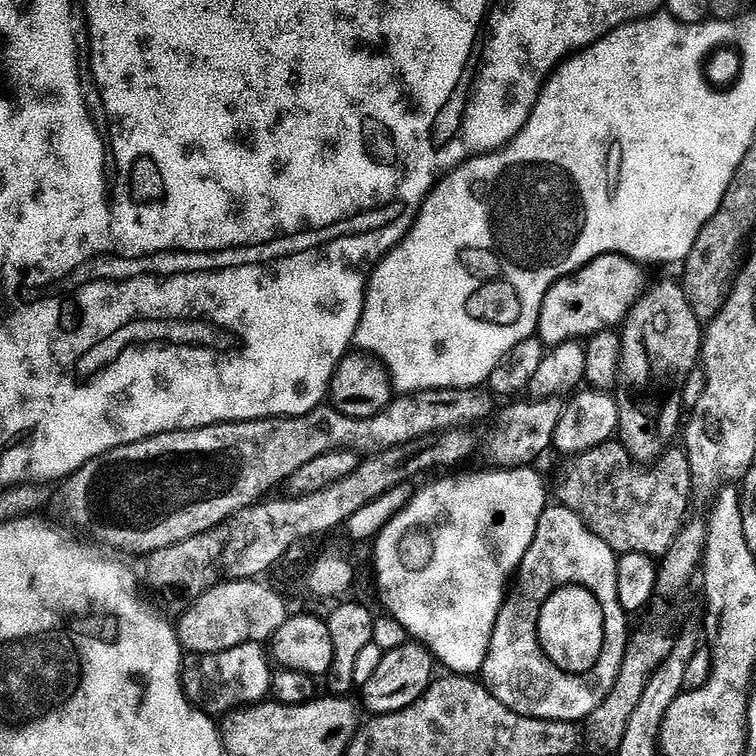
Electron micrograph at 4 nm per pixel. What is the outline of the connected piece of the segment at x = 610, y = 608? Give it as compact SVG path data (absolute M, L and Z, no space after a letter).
M586 587L581 589L588 596L602 598L600 604L602 604L602 612L606 616L606 648L604 648L604 656L600 660L602 682L600 682L600 686L584 686L588 682L592 666L586 670L568 670L564 666L552 664L552 672L548 672L548 720L582 722L607 698L610 690L616 685L616 679L620 677L620 673L625 667L624 655L628 652L629 613L625 612L623 606L617 602L613 603L607 595L599 593L595 589L587 589Z

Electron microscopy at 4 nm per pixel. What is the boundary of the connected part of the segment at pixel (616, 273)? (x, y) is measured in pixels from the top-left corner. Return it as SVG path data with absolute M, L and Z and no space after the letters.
M599 256L572 276L558 281L544 299L538 339L546 346L580 342L598 332L615 329L615 324L624 319L627 321L645 291L644 272L640 268L643 267L637 261L626 256Z

